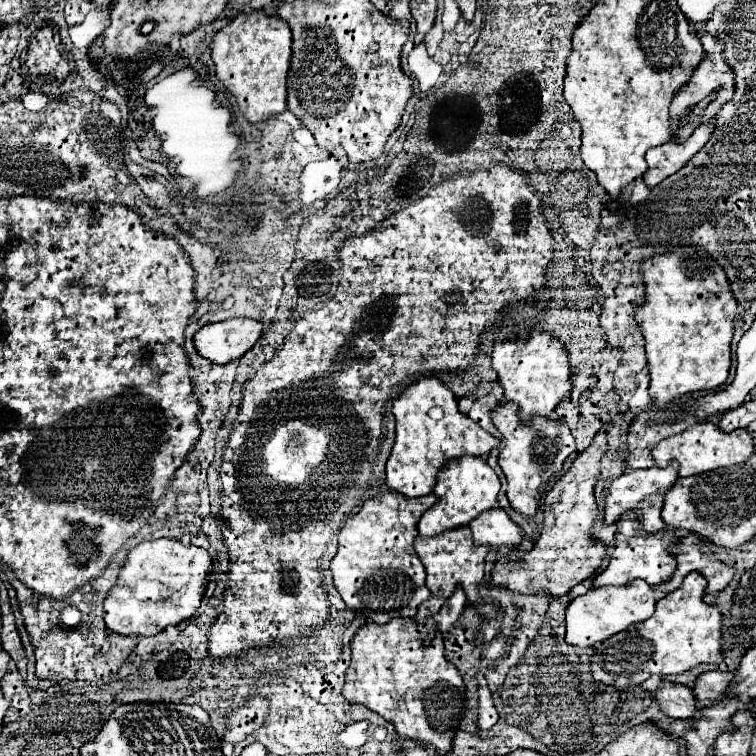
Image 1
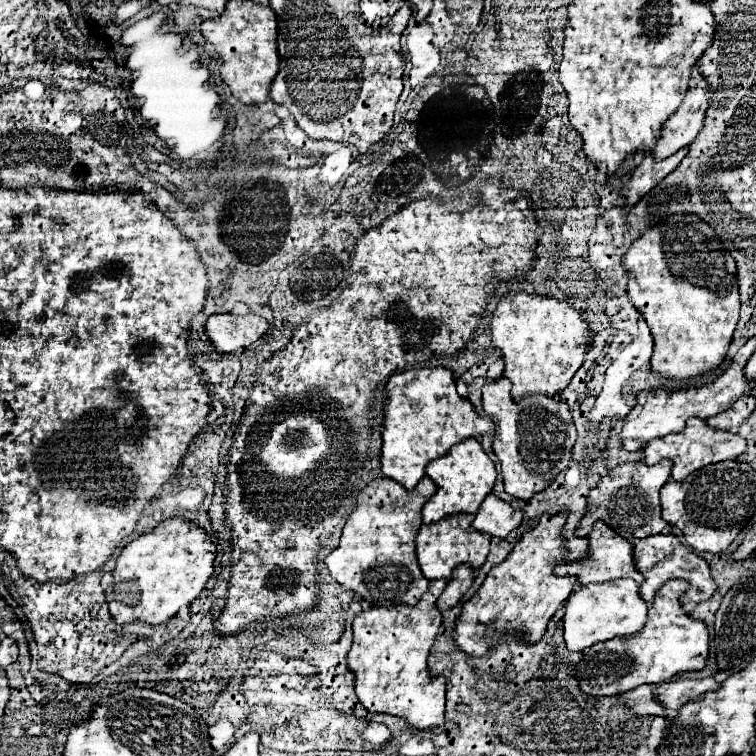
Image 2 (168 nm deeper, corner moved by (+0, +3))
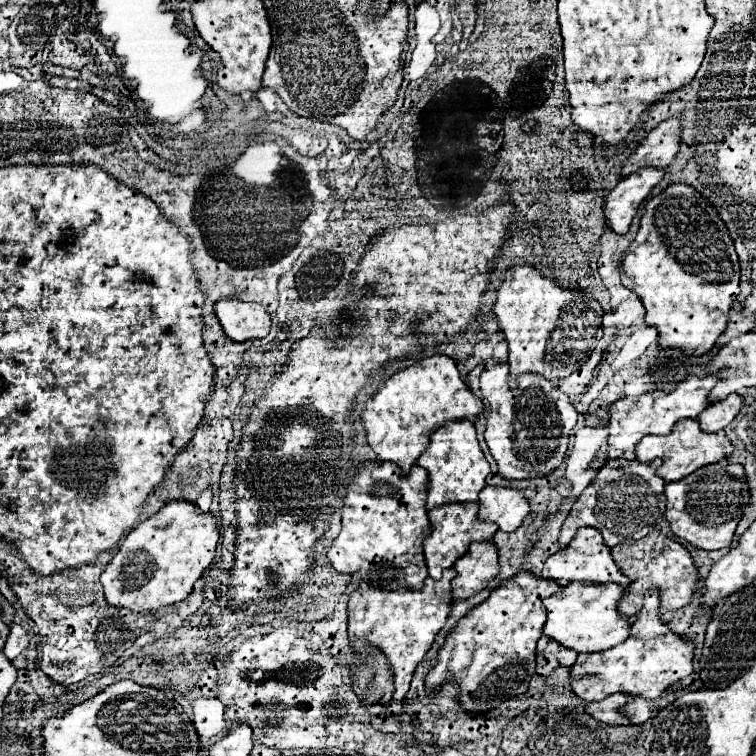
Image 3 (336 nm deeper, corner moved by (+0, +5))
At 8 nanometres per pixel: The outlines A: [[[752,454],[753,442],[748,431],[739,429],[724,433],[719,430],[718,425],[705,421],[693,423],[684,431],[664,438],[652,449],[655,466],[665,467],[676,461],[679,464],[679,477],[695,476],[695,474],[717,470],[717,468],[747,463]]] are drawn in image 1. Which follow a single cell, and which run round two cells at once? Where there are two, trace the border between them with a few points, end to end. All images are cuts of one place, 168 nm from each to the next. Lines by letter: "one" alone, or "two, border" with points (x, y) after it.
A: one

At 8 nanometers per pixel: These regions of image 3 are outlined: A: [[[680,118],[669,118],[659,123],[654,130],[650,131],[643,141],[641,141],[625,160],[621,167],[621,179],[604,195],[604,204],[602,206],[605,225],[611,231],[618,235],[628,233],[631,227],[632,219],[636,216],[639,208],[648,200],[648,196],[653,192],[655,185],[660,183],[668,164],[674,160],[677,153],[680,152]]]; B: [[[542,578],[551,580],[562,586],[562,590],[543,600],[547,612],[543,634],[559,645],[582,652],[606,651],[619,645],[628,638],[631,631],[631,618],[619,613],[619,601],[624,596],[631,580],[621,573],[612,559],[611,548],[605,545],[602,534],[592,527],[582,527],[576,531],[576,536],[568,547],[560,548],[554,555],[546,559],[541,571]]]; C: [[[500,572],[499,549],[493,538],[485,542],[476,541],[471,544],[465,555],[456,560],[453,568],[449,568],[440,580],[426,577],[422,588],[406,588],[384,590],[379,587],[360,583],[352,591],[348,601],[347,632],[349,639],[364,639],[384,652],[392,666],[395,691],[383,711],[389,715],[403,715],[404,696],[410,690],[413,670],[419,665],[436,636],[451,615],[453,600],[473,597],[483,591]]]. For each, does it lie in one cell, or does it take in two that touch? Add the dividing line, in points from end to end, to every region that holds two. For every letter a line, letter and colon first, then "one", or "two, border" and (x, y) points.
A: two, border (664, 170), (654, 166), (647, 166), (621, 178)
B: two, border (562, 586), (567, 581), (579, 580), (597, 583), (616, 582), (625, 587)
C: two, border (453, 568), (456, 572), (456, 575), (450, 581), (453, 599)

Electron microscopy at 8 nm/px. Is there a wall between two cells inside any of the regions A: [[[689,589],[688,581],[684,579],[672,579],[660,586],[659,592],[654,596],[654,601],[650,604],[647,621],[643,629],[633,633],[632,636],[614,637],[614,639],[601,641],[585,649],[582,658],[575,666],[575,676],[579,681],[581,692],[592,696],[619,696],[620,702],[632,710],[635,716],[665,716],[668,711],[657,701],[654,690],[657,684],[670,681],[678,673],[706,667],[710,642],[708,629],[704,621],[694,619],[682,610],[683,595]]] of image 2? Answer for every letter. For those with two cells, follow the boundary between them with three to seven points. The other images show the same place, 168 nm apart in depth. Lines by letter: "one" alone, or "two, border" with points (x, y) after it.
A: two, border (656, 684), (640, 684), (619, 696)

